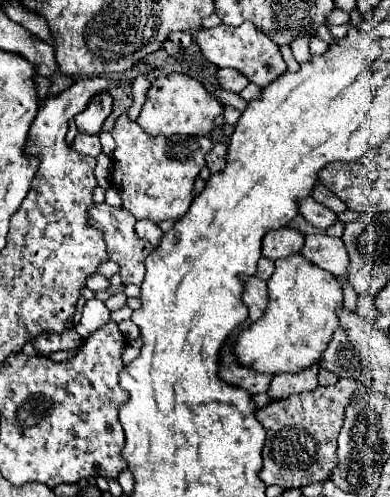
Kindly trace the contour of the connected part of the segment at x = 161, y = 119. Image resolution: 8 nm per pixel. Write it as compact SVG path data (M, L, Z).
M171 73L157 77L151 85L137 123L147 135L209 135L211 127L219 127L219 123L223 123L223 107L199 81L181 73Z

